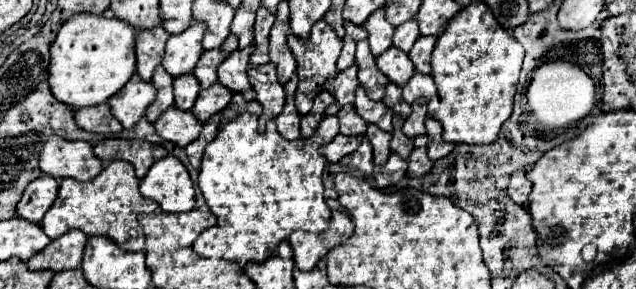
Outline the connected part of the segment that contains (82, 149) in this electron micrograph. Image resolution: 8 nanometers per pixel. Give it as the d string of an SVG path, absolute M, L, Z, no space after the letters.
M52 136L40 152L40 170L56 180L76 178L84 182L102 172L102 162L88 142L70 142L62 136Z

